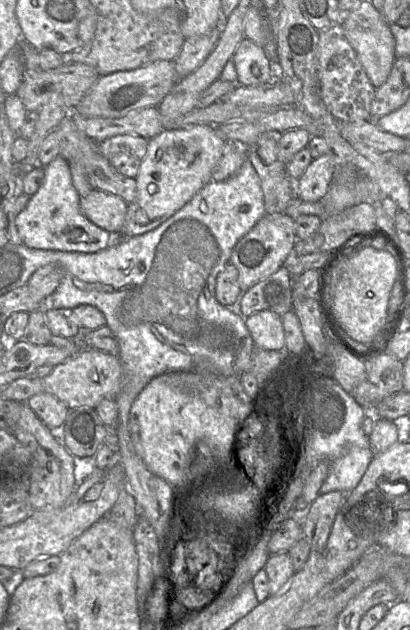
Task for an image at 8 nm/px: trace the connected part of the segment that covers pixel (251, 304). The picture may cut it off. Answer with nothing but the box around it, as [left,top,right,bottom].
[240,266,293,318]

